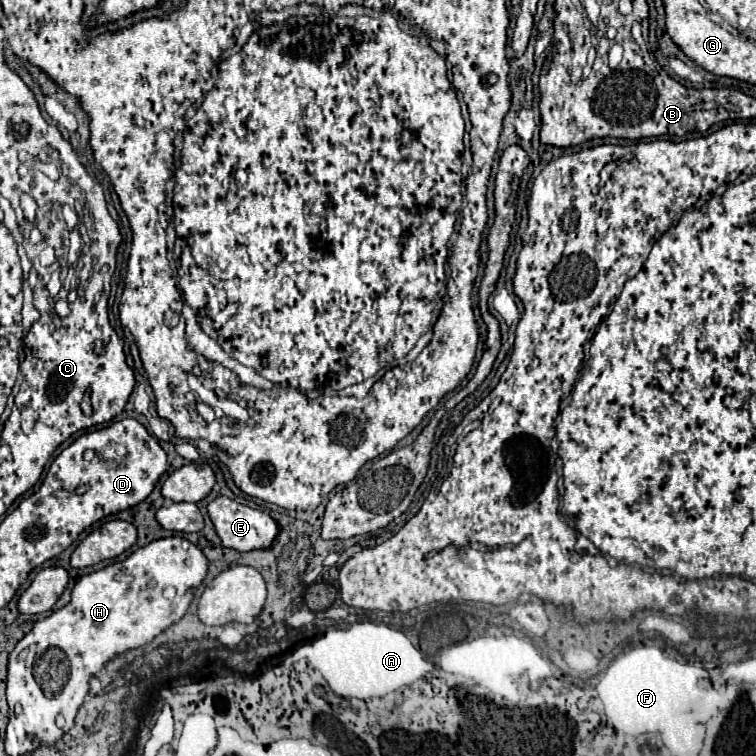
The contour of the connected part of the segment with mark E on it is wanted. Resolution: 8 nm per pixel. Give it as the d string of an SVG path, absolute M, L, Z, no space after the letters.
M216 497L208 505L208 513L210 513L210 519L212 519L214 527L216 527L218 537L222 539L222 545L230 547L230 549L236 549L236 551L266 549L266 547L272 545L272 541L278 535L278 525L268 513L252 509L252 507L246 507L246 505L240 505L236 501L228 499L228 497Z

